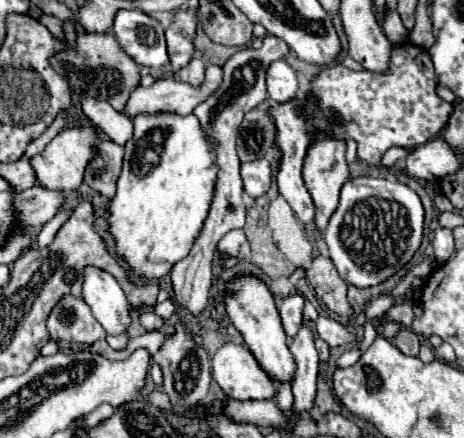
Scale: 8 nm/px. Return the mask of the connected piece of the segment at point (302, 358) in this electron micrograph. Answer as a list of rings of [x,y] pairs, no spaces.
[[[303,323],[299,333],[291,343],[291,353],[297,361],[293,387],[293,415],[307,413],[313,407],[315,389],[317,389],[317,369],[319,369],[319,355],[315,349],[315,335],[309,323]]]

